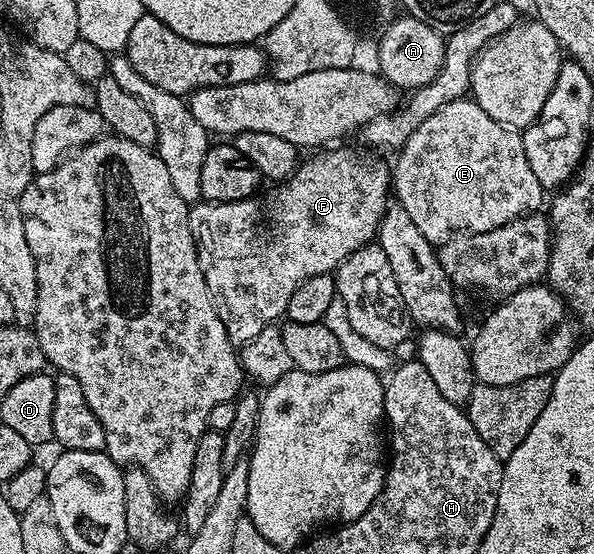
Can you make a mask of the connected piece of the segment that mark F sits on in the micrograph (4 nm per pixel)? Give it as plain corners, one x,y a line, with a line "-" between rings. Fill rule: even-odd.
330,147
325,151
318,151
315,157
310,157
299,164
293,177
289,178
281,186
279,193
271,195
267,201
258,201
259,199
247,199
244,201
233,201
232,203
220,203
219,201
201,200
189,206
190,211
190,231
194,246
198,252
198,262
200,271
204,271
204,283
208,283
208,291
214,300
214,306
218,312
218,317
224,323
224,331
228,333
228,339
236,347
246,345
264,327
275,324
279,318
285,314
288,307
288,299
292,299
292,291
304,283
304,279
312,279
312,275
333,274
348,255
352,255
358,249
371,244
378,236
378,225
382,221
382,216
386,210
388,202
392,197
392,169
389,164
385,165
382,161
373,161
370,157
361,157
352,149
338,149
342,147

